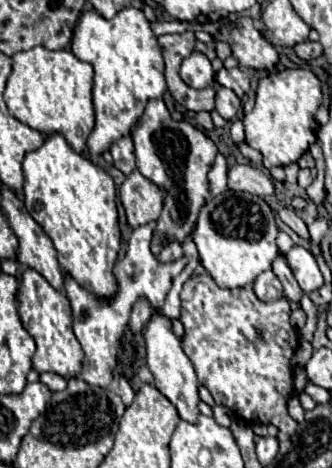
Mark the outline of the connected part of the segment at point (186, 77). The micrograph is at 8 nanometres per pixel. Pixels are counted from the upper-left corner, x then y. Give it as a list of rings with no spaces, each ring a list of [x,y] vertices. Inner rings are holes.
[[[192,52],[180,68],[180,76],[182,80],[190,86],[190,88],[206,88],[214,84],[214,70],[210,60],[202,54],[202,52]]]

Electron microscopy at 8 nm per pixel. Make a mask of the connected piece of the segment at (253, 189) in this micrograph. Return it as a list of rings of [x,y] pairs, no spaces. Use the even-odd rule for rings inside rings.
[[[234,166],[228,172],[228,188],[242,190],[256,196],[270,196],[274,194],[274,182],[268,174],[254,166]]]

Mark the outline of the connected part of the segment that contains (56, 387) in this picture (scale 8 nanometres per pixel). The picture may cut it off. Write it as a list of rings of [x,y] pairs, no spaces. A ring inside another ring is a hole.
[[[52,372],[40,374],[40,382],[46,384],[50,388],[50,392],[60,392],[60,390],[66,388],[66,378],[62,378],[58,374],[52,374]]]

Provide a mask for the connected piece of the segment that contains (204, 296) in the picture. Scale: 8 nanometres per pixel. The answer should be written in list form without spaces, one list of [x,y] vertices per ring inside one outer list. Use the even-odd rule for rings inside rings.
[[[198,274],[186,280],[180,292],[180,300],[180,322],[186,330],[182,338],[182,348],[196,368],[198,382],[210,390],[216,404],[226,406],[234,416],[240,416],[252,424],[274,424],[280,430],[278,440],[290,438],[296,430],[296,422],[290,418],[286,404],[294,390],[290,358],[294,354],[294,348],[298,346],[298,332],[290,324],[288,300],[280,298],[274,302],[262,302],[252,288],[220,288],[208,274]]]

